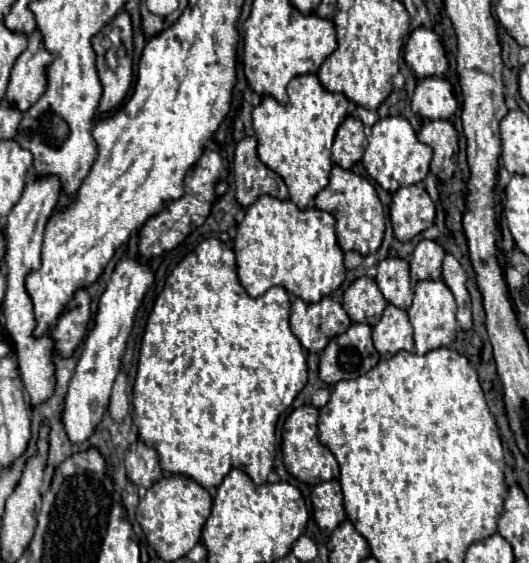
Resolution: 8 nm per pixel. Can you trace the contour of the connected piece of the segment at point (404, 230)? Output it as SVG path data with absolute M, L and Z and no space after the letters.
M409 185L393 193L389 215L395 237L405 243L433 225L435 205L425 187Z

